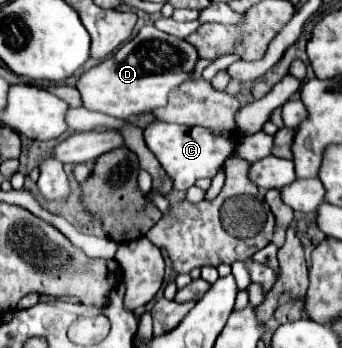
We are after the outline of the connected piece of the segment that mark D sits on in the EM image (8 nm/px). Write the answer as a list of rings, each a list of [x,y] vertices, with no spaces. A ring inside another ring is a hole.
[[[145,25],[137,37],[127,41],[111,57],[89,67],[77,79],[75,87],[81,93],[85,109],[127,119],[131,115],[151,113],[157,107],[165,107],[169,91],[181,81],[191,79],[197,59],[199,55],[195,47],[185,39],[157,31],[153,25]]]

